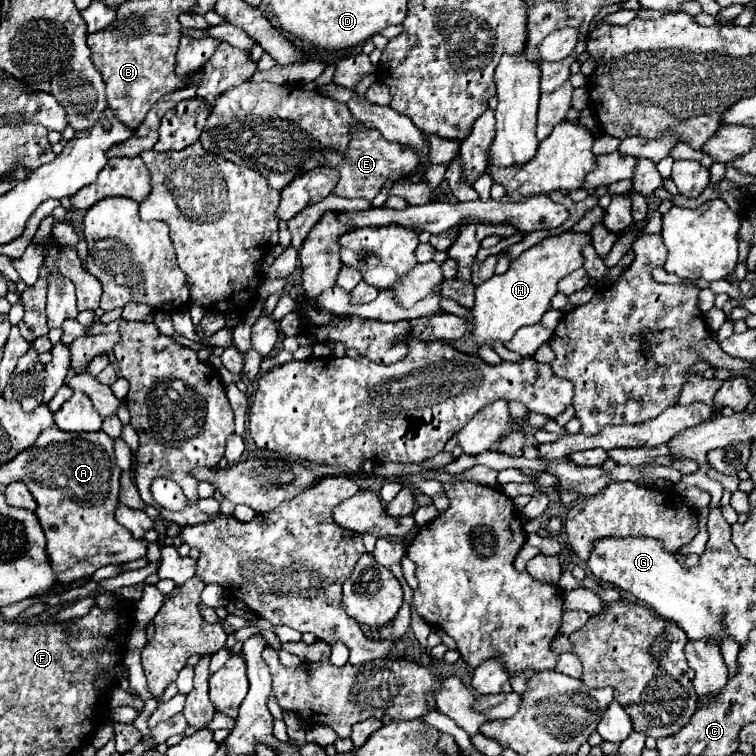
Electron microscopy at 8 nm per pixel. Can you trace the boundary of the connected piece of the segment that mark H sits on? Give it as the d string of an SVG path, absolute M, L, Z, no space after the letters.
M568 231L548 237L532 249L524 251L518 259L514 259L504 275L494 275L492 279L476 287L476 305L472 309L474 321L470 331L472 341L476 345L490 345L496 339L508 343L520 327L536 325L542 319L542 315L550 309L550 299L558 291L558 281L570 275L574 269L582 267L582 249L590 243L590 233Z

